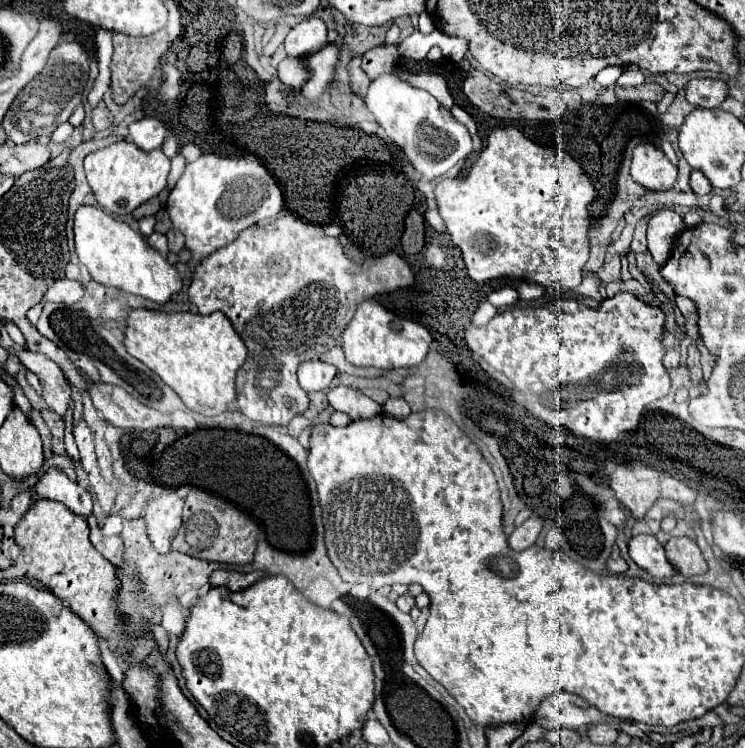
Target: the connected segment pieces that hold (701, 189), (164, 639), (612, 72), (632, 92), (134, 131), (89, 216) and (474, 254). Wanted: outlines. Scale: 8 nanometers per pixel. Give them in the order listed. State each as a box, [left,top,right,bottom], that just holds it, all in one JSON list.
[[689,171,713,195],[153,625,169,657],[595,67,623,87],[615,83,665,101],[129,117,167,151],[75,205,183,305],[435,129,595,289]]

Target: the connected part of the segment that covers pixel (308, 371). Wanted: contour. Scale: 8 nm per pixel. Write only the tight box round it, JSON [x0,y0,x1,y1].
[299,361,337,393]

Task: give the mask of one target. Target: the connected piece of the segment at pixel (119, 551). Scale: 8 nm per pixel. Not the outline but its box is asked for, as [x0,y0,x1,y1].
[87,513,123,565]

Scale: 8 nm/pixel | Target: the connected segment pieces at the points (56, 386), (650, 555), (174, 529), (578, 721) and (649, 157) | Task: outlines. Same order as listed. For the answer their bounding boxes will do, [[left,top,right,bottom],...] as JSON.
[[16,350,71,415],[629,535,675,579],[145,491,183,553],[533,693,611,729],[631,143,677,191]]

